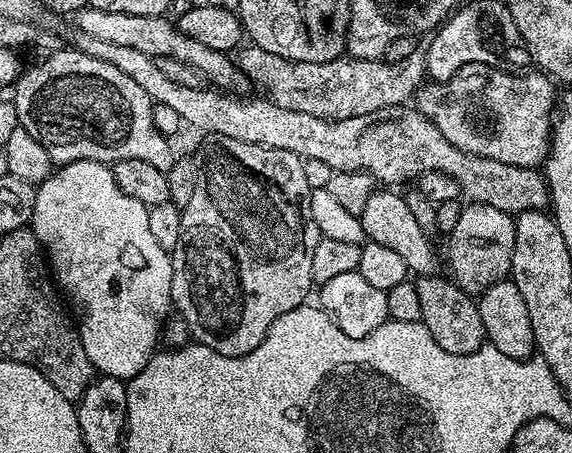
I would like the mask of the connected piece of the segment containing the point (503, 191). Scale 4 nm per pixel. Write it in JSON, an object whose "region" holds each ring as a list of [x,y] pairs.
{"region":[[[81,31],[75,34],[73,48],[96,59],[104,59],[104,63],[112,63],[112,67],[124,71],[128,79],[134,80],[155,105],[172,107],[182,123],[190,124],[202,133],[210,133],[206,135],[292,151],[300,158],[316,159],[320,165],[332,167],[336,173],[370,173],[375,182],[386,187],[405,186],[423,173],[443,173],[456,179],[459,194],[466,197],[467,202],[484,203],[511,215],[527,213],[529,209],[542,211],[549,206],[550,186],[537,168],[512,167],[512,163],[496,163],[496,159],[468,155],[466,151],[460,151],[460,147],[452,147],[452,143],[448,143],[448,139],[440,133],[440,127],[419,113],[417,108],[396,105],[371,114],[357,115],[356,118],[326,120],[304,111],[290,110],[271,99],[241,101],[238,95],[227,95],[214,87],[193,89],[186,81],[166,79],[159,62],[144,55],[144,51],[103,43],[101,39]]]}

